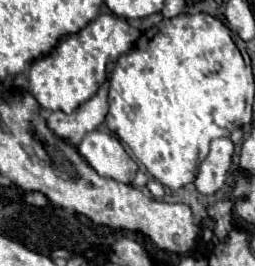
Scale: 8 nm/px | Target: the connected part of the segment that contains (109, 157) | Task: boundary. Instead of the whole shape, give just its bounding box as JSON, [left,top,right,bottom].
[77,133,137,183]

